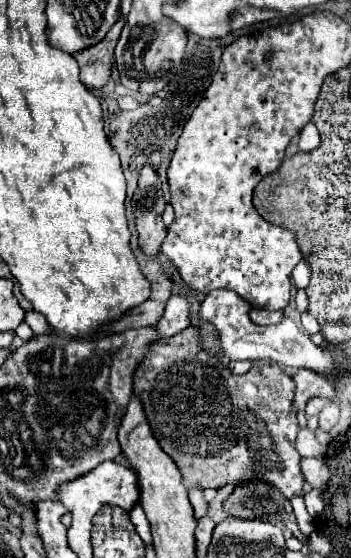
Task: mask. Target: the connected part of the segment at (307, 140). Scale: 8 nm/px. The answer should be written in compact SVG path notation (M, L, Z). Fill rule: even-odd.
M308 123L302 133L300 133L300 141L298 141L298 149L300 151L314 151L320 145L320 137L318 137L318 129L314 127L314 123Z

